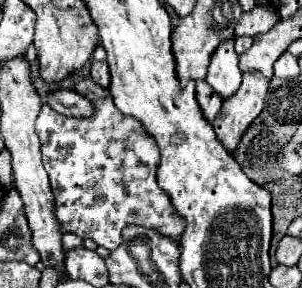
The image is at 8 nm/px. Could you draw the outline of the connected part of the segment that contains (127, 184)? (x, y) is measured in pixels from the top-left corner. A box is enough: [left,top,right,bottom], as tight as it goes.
[36,96,180,250]

